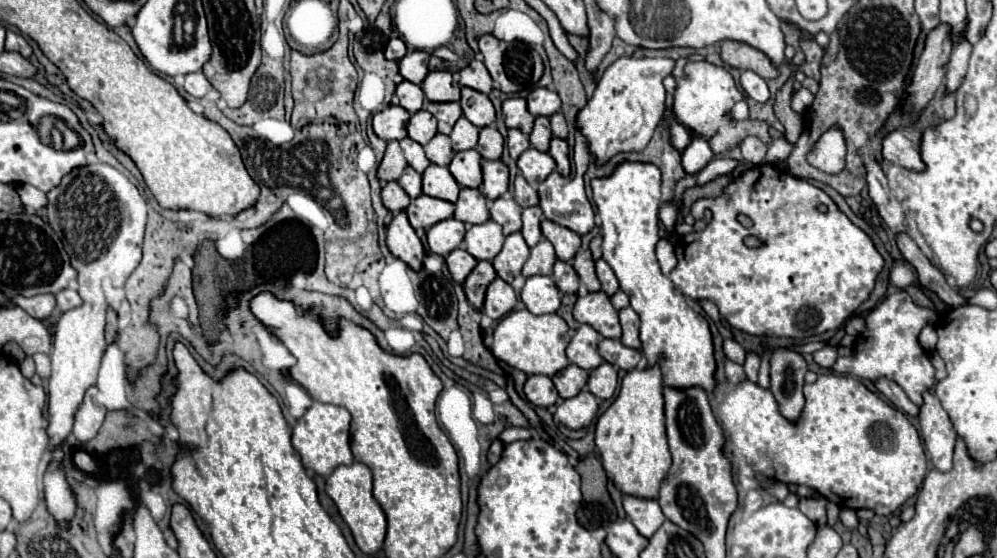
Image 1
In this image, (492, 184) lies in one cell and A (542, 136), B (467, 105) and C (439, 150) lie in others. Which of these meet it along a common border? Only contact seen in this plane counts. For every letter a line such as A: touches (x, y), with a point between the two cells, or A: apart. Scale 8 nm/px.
A: apart
B: apart
C: apart

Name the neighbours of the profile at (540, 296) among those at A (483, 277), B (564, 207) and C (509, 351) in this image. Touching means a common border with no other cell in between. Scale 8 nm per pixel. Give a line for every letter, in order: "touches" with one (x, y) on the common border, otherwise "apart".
A: apart
B: apart
C: touches (537, 314)

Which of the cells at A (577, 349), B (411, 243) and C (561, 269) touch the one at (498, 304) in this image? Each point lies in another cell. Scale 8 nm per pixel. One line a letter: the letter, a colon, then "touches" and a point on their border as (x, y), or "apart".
A: apart
B: apart
C: apart

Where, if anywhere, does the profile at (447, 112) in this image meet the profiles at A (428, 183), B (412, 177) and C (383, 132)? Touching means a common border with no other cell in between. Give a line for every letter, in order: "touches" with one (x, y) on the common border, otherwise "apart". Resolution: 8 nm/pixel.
A: apart
B: apart
C: apart

